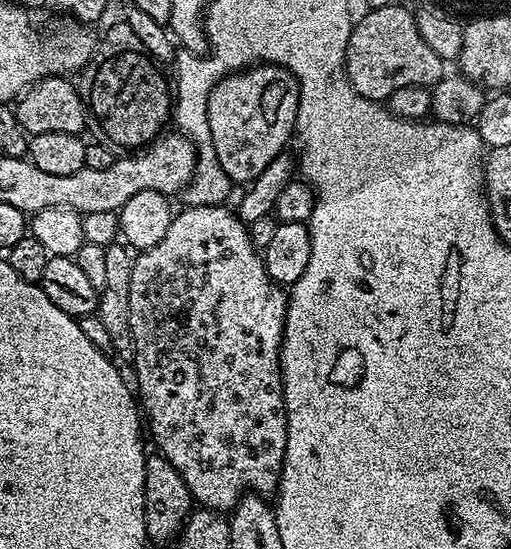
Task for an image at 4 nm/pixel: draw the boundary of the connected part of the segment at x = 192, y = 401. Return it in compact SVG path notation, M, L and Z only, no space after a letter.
M188 205L185 207L185 211L177 210L173 214L170 221L170 229L166 229L166 237L162 237L162 241L158 241L158 245L139 252L132 261L132 272L130 273L130 333L132 334L134 360L136 359L137 384L135 383L135 386L138 388L138 399L142 404L143 414L146 416L146 427L150 432L151 442L152 439L156 442L155 450L159 454L164 455L166 461L170 461L170 465L174 465L174 469L178 469L178 473L182 475L182 481L186 481L186 489L190 489L193 500L201 508L217 513L228 513L233 510L236 503L248 492L263 497L272 497L275 496L280 485L280 474L284 468L284 454L286 453L286 437L288 436L288 422L286 421L286 413L284 412L284 381L280 377L280 346L284 340L284 322L286 321L286 313L288 312L288 295L285 288L273 281L266 273L261 252L258 250L258 247L252 244L252 239L248 236L249 228L243 223L235 210L227 211L229 208L224 205L205 205L203 207Z

